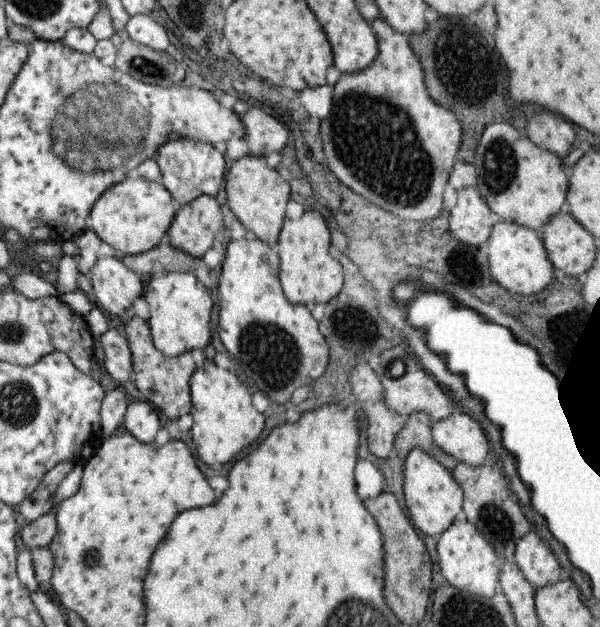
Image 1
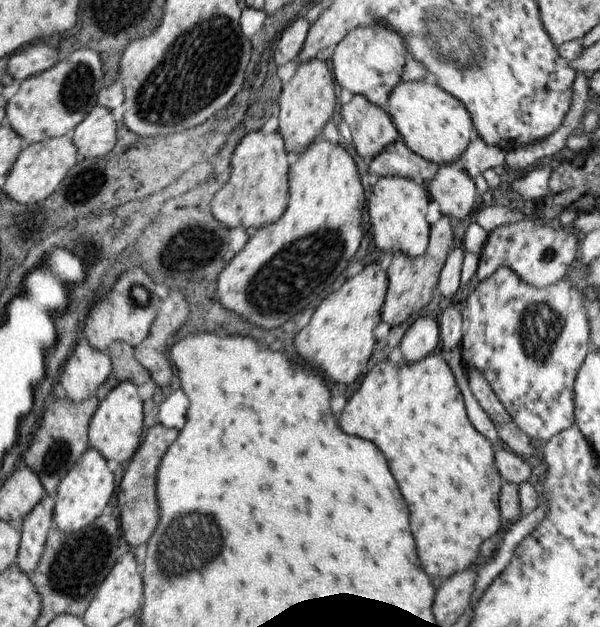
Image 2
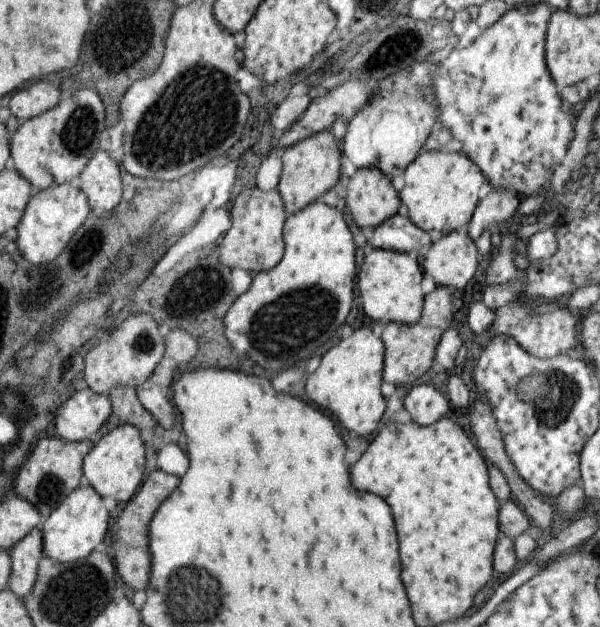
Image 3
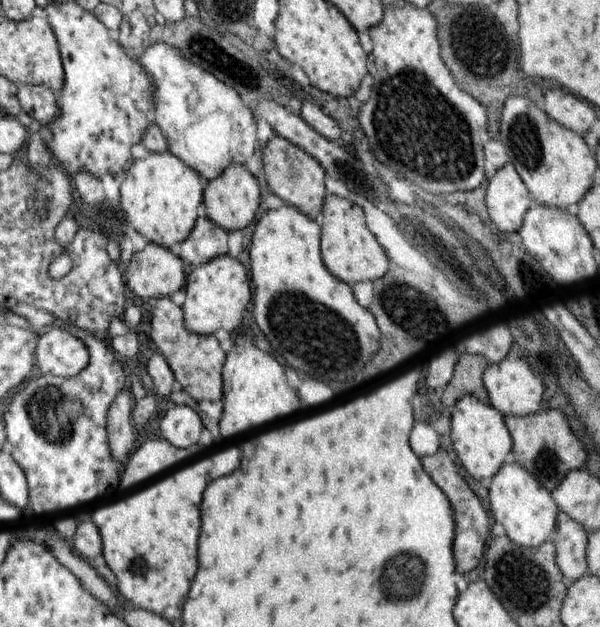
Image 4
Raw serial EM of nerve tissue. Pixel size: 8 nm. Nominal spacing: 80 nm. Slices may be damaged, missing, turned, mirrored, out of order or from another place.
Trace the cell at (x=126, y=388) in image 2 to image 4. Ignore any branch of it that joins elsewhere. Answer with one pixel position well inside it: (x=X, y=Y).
(x=477, y=434)

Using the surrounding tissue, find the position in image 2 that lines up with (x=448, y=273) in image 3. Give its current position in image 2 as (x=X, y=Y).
(x=449, y=198)

